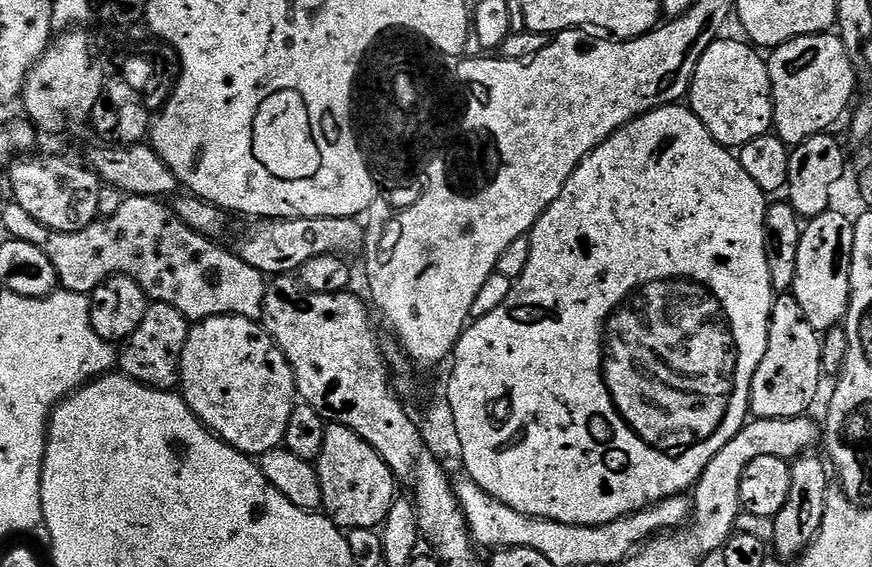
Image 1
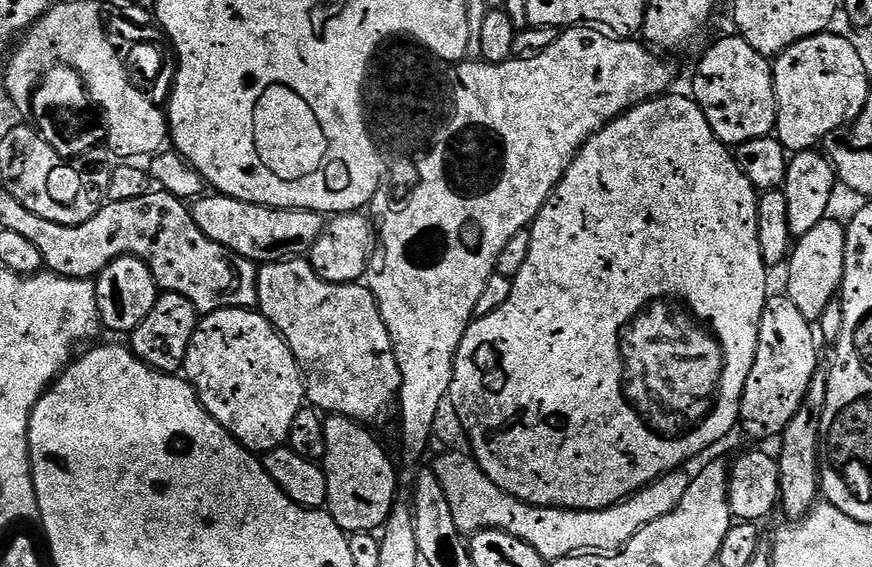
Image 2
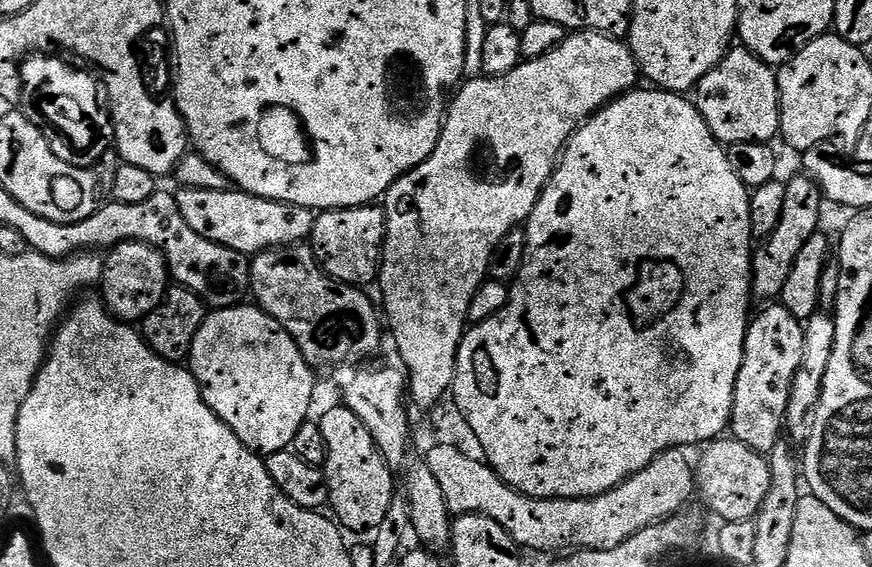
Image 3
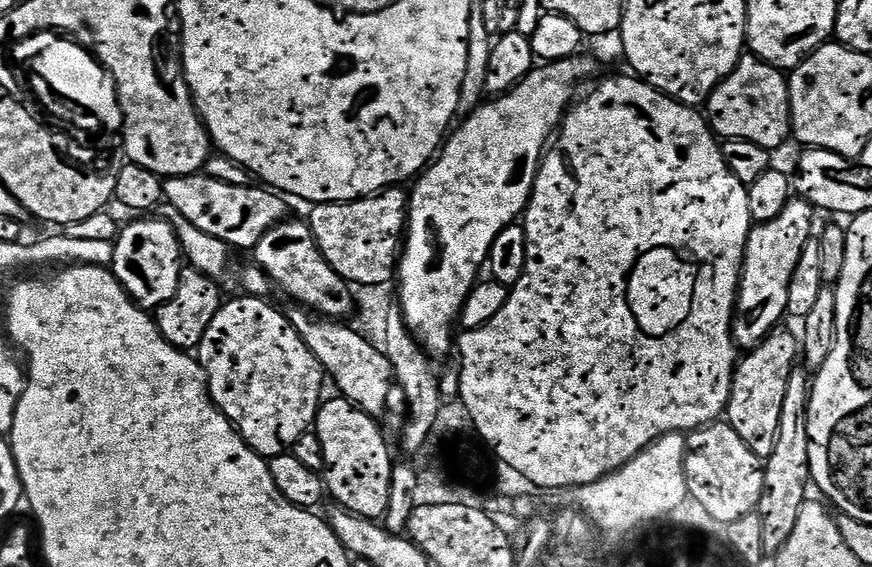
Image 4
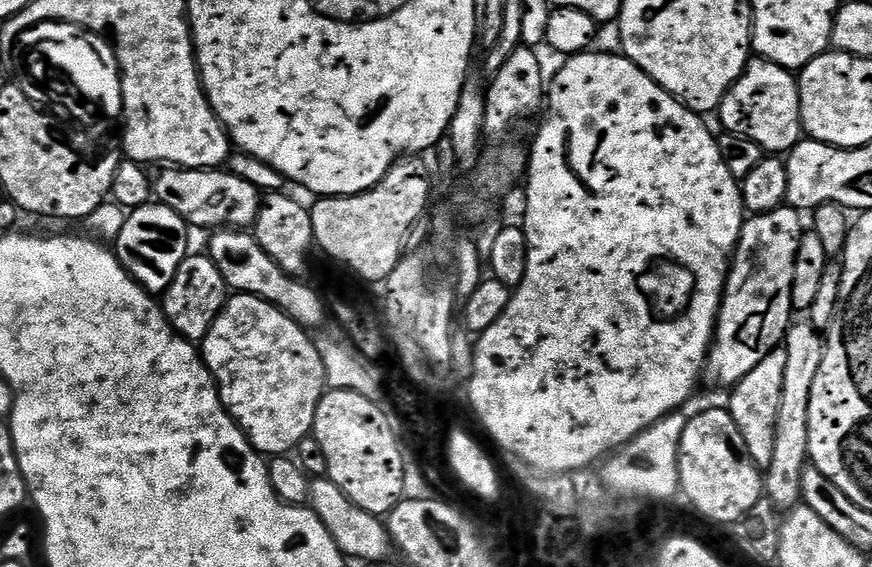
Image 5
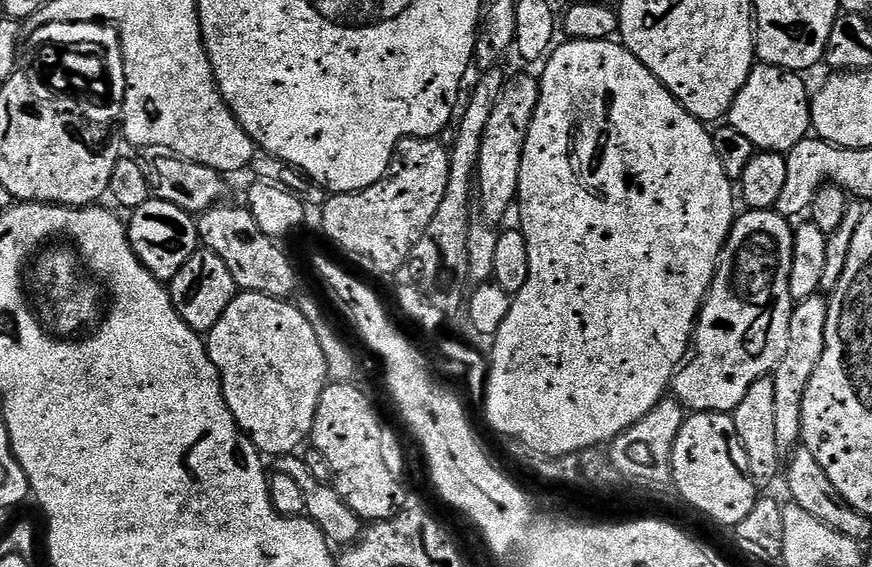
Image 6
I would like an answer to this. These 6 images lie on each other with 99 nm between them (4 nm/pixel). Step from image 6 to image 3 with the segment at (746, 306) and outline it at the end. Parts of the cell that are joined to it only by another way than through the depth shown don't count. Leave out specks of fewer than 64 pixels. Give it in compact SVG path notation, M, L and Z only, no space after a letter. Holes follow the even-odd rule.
M799 174L786 183L786 203L782 206L782 222L774 230L774 234L763 241L764 252L757 251L752 257L752 290L764 302L779 297L786 286L786 278L790 278L790 270L794 270L794 258L802 246L821 227L820 211L826 205L826 197L820 190L820 185L807 174Z

